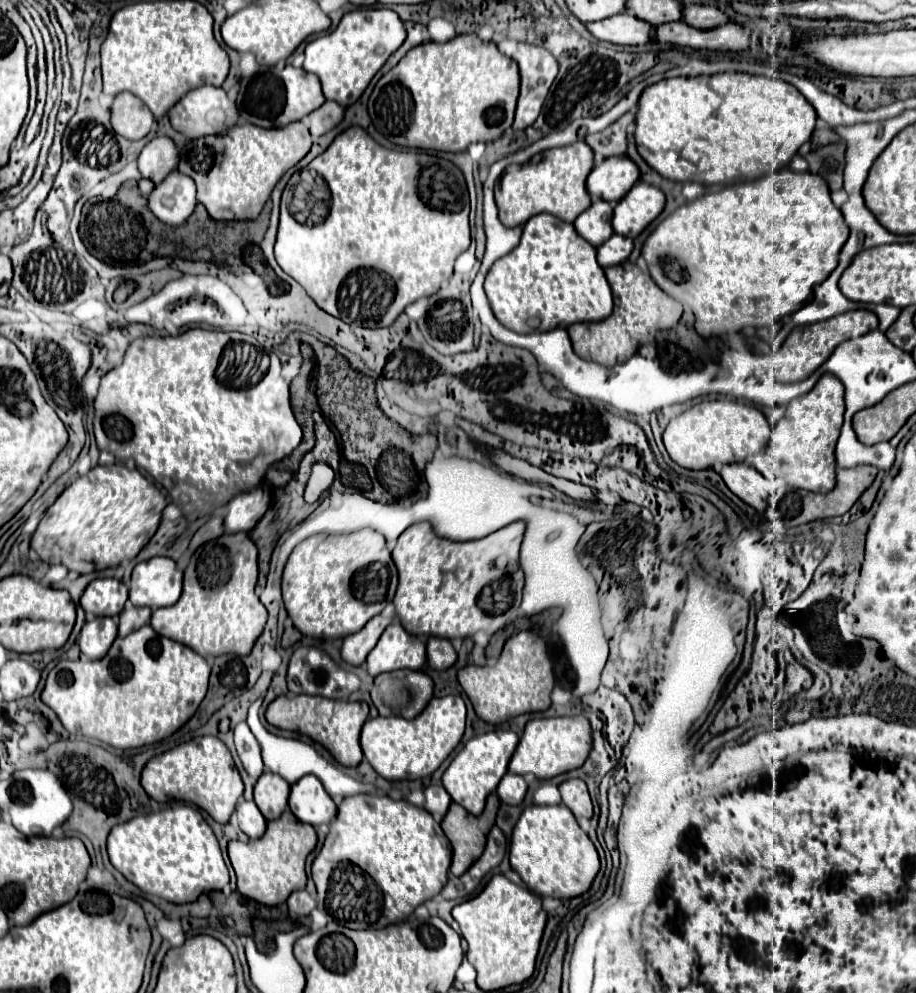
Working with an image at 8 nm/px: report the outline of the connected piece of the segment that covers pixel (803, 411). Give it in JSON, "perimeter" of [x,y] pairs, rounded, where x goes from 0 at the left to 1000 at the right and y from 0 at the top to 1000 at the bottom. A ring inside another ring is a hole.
{"perimeter":[[[898,377],[883,397],[861,405],[857,419],[844,429],[840,451],[835,453],[846,475],[861,489],[898,497],[912,489],[912,447],[920,415],[920,387],[909,377]]]}

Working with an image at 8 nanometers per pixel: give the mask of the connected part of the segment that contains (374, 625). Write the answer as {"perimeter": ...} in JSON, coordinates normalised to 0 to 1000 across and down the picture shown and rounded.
{"perimeter":[[[409,620],[407,624],[403,624],[396,630],[396,634],[379,640],[372,651],[372,663],[383,671],[394,671],[398,667],[401,659],[409,653],[414,640],[418,638],[418,634],[422,632],[425,626],[427,626],[425,622]]]}

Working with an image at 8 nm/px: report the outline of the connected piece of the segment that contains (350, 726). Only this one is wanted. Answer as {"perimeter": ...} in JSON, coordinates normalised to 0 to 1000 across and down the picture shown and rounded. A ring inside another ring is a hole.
{"perimeter":[[[305,701],[300,703],[294,713],[289,715],[289,723],[294,729],[307,733],[307,735],[318,735],[318,737],[329,737],[337,741],[342,747],[350,749],[359,759],[372,769],[372,771],[390,771],[396,765],[396,757],[392,751],[392,737],[403,723],[403,711],[401,707],[377,707],[377,705],[359,705],[350,701],[320,701],[311,703]]]}

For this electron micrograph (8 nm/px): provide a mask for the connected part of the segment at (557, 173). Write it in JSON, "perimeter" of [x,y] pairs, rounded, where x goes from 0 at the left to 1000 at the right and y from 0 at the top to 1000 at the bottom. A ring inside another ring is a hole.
{"perimeter":[[[636,141],[615,149],[595,151],[569,167],[556,167],[545,181],[545,193],[540,197],[545,222],[551,228],[571,228],[578,220],[597,213],[615,224],[626,224],[645,205],[639,189],[645,169],[647,151]]]}

